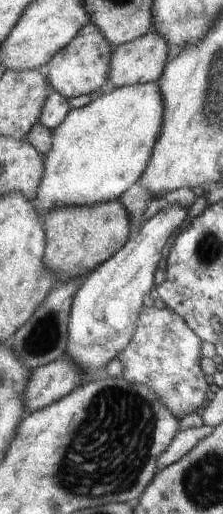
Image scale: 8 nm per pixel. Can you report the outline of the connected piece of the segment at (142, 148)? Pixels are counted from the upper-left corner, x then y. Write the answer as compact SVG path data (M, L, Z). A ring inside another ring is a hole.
M156 82L115 89L107 95L96 96L86 107L71 110L66 121L53 130L52 151L44 155L44 178L34 202L42 223L45 224L46 215L58 207L92 207L120 200L126 191L130 191L152 157L154 143L161 131L163 114L164 104Z

